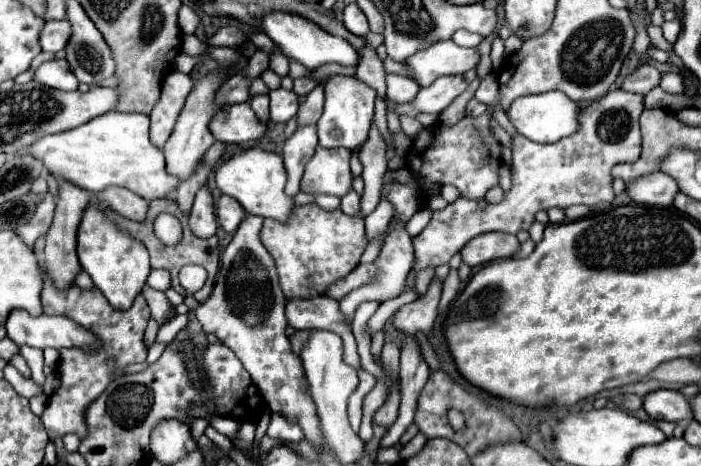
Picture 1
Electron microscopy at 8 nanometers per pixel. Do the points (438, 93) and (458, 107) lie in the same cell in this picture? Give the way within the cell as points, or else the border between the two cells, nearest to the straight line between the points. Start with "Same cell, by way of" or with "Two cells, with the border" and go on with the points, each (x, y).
Two cells, with the border (438, 115), (456, 101), (461, 94), (464, 94), (469, 84), (477, 77)

